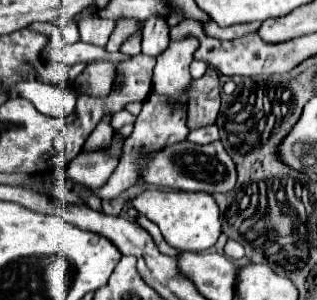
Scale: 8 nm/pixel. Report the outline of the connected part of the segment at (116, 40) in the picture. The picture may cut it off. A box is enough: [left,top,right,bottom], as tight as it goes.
[105,17,141,51]

